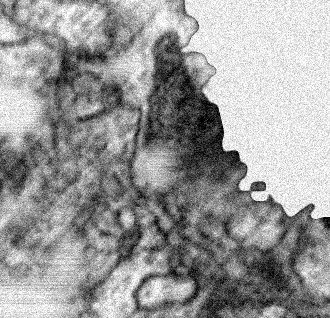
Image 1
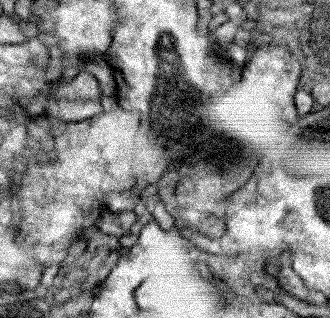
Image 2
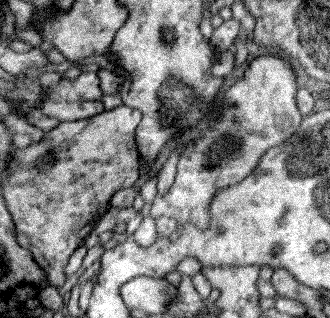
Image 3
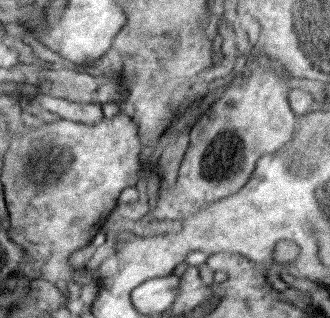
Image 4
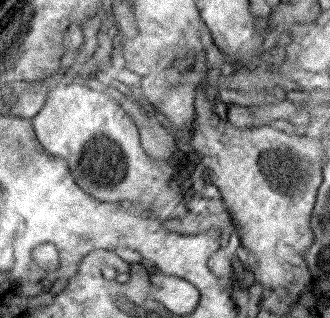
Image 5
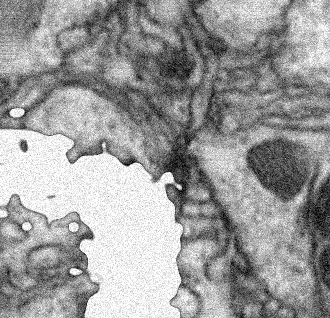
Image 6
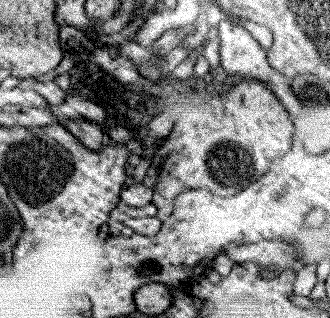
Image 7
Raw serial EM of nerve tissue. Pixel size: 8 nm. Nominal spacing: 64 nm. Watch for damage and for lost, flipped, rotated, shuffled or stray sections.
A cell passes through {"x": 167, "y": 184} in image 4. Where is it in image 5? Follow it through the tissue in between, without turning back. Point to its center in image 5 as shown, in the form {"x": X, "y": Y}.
{"x": 161, "y": 147}

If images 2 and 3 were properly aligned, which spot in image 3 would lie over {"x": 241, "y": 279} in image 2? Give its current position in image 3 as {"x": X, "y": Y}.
{"x": 237, "y": 291}

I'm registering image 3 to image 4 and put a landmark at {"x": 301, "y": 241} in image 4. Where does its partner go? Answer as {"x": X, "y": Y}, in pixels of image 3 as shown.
{"x": 294, "y": 240}

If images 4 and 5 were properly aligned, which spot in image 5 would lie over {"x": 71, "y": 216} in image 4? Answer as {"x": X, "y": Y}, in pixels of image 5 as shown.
{"x": 258, "y": 216}

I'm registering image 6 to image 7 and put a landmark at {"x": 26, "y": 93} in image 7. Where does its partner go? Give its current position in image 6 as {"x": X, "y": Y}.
{"x": 300, "y": 99}

